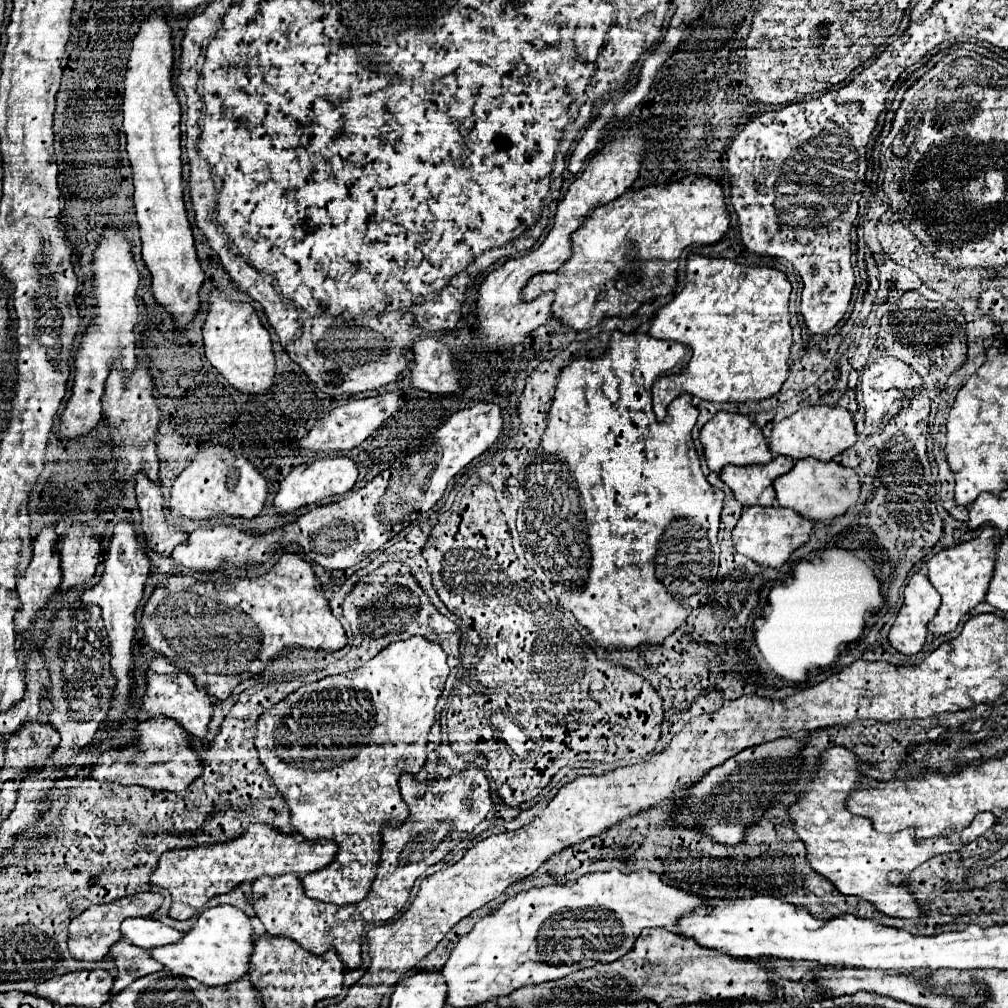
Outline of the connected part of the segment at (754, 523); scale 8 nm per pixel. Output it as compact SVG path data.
M749 506L749 508L743 508L743 514L741 514L739 522L735 524L731 538L733 538L737 552L745 554L747 558L751 558L753 562L757 562L763 568L779 570L797 548L801 548L803 544L809 542L811 530L813 530L813 522L805 520L803 516L799 516L797 512L793 512L789 508Z

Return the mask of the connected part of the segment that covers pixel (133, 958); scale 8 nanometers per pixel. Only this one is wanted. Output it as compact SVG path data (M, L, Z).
M123 940L113 944L109 956L113 958L113 962L117 966L117 976L115 976L115 984L113 984L111 994L121 992L121 988L127 988L133 980L163 968L157 960L153 960L149 956L147 950L141 950L141 948L133 946L133 944L127 944Z

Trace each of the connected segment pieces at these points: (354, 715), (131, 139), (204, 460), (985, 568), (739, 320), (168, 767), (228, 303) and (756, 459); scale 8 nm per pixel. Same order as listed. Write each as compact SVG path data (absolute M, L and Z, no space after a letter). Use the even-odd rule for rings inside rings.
M411 636L407 640L393 642L387 648L383 648L363 668L357 668L357 670L345 672L345 674L337 674L337 676L325 676L325 678L321 678L317 682L303 684L301 688L297 688L295 692L291 692L283 702L275 704L273 708L269 708L269 712L263 712L257 718L255 748L259 752L259 758L263 762L263 766L265 766L265 770L273 778L277 790L287 800L287 806L289 806L289 812L291 812L291 826L301 836L305 836L305 838L329 838L329 840L333 840L337 844L337 856L335 856L333 864L329 864L321 872L313 872L313 874L301 878L301 884L305 888L305 894L309 898L315 898L315 900L321 900L321 902L333 902L333 904L343 906L343 904L355 904L355 902L363 900L365 894L369 892L369 886L371 886L371 882L375 878L375 872L377 872L375 866L379 862L379 852L381 852L381 826L383 826L383 822L387 820L389 824L401 824L407 818L407 814L409 814L409 810L403 804L403 798L399 794L399 776L405 770L417 774L421 770L421 766L425 764L425 758L427 758L427 736L429 736L431 726L435 722L435 704L437 704L437 698L441 696L441 688L443 688L447 676L449 676L449 666L447 666L447 654L445 654L445 650L437 642L425 640L423 636ZM335 732L401 732L401 742L395 742L395 744L393 742L369 742L369 744L347 744L347 746L339 746L339 744L325 746L325 744L321 744L321 740L335 740Z
M161 12L151 14L139 28L125 76L123 94L123 128L127 134L127 152L135 184L135 210L141 228L143 260L153 276L153 296L175 316L177 328L183 328L199 310L199 286L203 270L195 254L195 242L183 204L181 186L181 144L179 118L181 106L173 92L171 68L173 46L171 28Z
M219 444L201 448L191 464L177 476L171 488L169 510L173 516L185 518L211 518L217 514L231 514L253 518L257 516L267 498L267 480L247 458L237 458L227 450L219 450Z
M979 536L969 542L943 548L939 554L927 560L927 576L935 590L941 594L941 606L935 614L935 618L927 624L929 632L935 636L953 632L957 624L979 604L985 600L985 592L989 586L989 580L993 576L993 564L995 564L995 542L993 538Z
M691 254L687 260L685 288L665 306L661 306L653 318L649 336L661 340L683 342L693 350L689 364L681 370L677 378L671 378L671 392L657 394L653 388L653 412L659 422L665 420L667 406L681 394L691 394L701 400L711 402L749 402L773 398L789 374L789 350L791 350L791 326L789 326L789 294L791 282L787 276L775 268L755 268L741 266L726 258L705 258Z
M155 716L137 724L139 740L125 748L109 748L99 754L99 762L89 766L95 780L117 780L121 784L139 784L153 790L185 790L199 774L201 760L189 746L189 734L175 720Z
M217 286L209 292L207 318L203 324L205 356L225 380L245 394L265 394L275 376L275 358L271 350L271 336L261 326L255 308L247 302L233 302Z
M717 412L703 428L699 436L707 466L713 472L721 472L723 466L735 464L735 466L751 466L751 464L767 464L773 460L773 454L769 452L769 446L765 442L763 432L743 414L729 414L729 412Z

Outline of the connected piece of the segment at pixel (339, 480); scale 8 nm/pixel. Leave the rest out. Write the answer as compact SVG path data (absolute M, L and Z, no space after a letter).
M343 456L341 458L313 458L307 464L299 464L291 468L287 478L281 482L281 488L275 496L273 506L279 514L287 514L305 504L315 504L327 496L345 494L355 486L355 482L357 482L357 466L351 458L343 458Z

